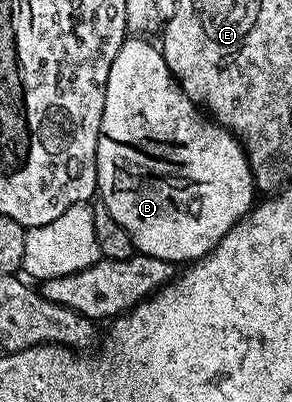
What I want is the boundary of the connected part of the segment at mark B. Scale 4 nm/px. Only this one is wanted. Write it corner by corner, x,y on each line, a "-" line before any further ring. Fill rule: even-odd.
129,37
122,44
118,56
114,56
114,64
110,68
110,76
106,84
106,104
102,112
102,124
100,125
98,148
96,149
98,198
99,201
106,204
110,216
114,216
114,220
118,220
118,224
122,224
122,228
126,228
126,232
130,232
132,243
136,245
139,253
158,256
158,260
166,260
173,264
191,264
196,259
207,256
220,243
222,236
226,236
226,232
230,232
230,228
234,228
234,224
241,222
252,209
254,205
252,169
248,163
248,158
244,155
244,147
241,146
237,138
226,127
219,126
217,122
212,121
205,111
189,100
186,92
182,92
182,88
176,82
176,77
170,72
170,68
166,64
163,53
157,47
155,50
150,43
143,42
140,39
143,37
132,37

